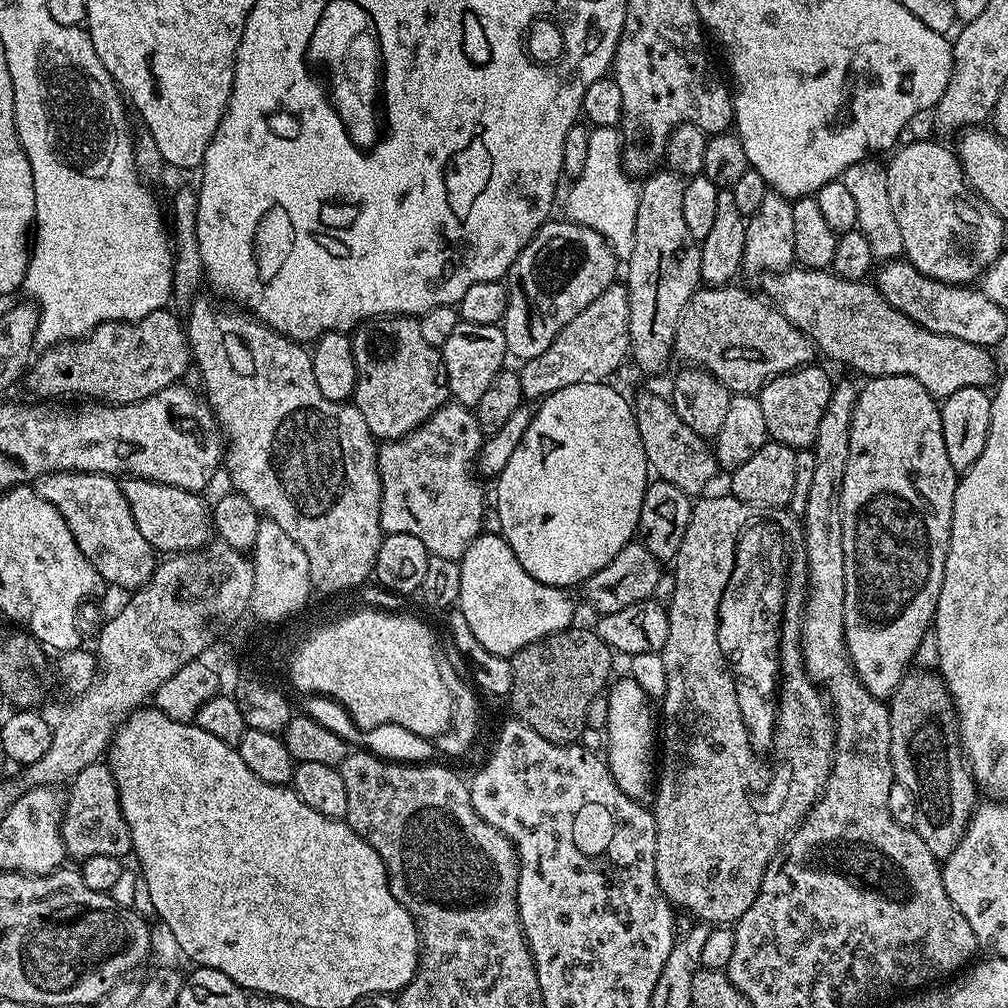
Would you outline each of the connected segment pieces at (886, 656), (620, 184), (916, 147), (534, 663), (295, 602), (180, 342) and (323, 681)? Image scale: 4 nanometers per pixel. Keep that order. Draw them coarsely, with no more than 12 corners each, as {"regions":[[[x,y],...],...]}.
{"regions":[[[859,389],[844,641],[888,698],[936,618],[958,474],[937,397]],[[619,127],[591,129],[567,219],[634,250],[640,190]],[[932,140],[887,157],[904,256],[968,286],[1005,251],[1005,220]],[[591,627],[510,657],[515,719],[575,744],[609,687]],[[261,519],[250,605],[280,626],[314,596],[306,550]],[[181,317],[111,320],[43,349],[36,398],[133,404],[181,383]],[[352,610],[287,661],[363,730],[447,733],[451,697],[416,616]]]}

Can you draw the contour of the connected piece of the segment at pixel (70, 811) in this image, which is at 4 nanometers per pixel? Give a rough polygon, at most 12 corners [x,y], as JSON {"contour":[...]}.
{"contour":[[107,763],[70,781],[60,833],[80,862],[132,839]]}

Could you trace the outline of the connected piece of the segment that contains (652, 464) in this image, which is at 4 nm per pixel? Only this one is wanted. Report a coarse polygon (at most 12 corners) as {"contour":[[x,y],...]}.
{"contour":[[667,395],[634,411],[649,469],[699,497],[718,473],[709,441]]}

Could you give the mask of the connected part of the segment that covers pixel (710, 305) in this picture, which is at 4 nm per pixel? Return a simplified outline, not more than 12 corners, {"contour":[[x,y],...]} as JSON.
{"contour":[[701,286],[674,356],[733,394],[811,365],[771,303]]}

